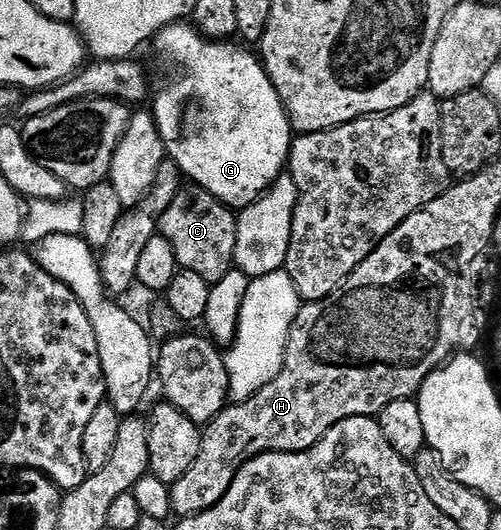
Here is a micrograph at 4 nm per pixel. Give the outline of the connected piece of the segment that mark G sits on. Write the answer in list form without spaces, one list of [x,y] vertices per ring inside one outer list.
[[[180,20],[174,22],[172,26],[167,26],[160,30],[153,39],[153,46],[159,49],[159,54],[169,61],[175,62],[175,66],[179,70],[183,70],[180,78],[175,78],[159,95],[155,98],[155,107],[153,113],[155,115],[155,123],[161,132],[161,140],[163,141],[163,149],[169,155],[170,161],[177,164],[180,175],[184,179],[190,180],[194,185],[200,186],[203,190],[209,191],[217,200],[221,200],[225,205],[232,208],[242,208],[255,202],[256,199],[270,188],[271,184],[284,173],[285,167],[288,165],[291,157],[291,144],[293,141],[293,131],[291,129],[291,119],[287,116],[287,110],[283,107],[281,96],[277,96],[277,88],[272,84],[267,70],[263,67],[262,61],[254,53],[250,54],[242,45],[233,45],[230,41],[210,41],[202,37],[194,25],[188,24],[186,21]]]

